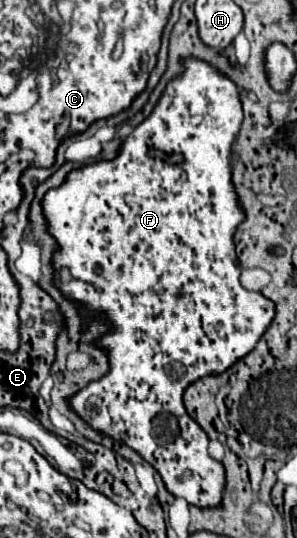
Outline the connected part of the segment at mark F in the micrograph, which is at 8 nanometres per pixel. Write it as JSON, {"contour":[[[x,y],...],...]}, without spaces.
{"contour":[[[189,56],[183,60],[183,74],[179,78],[169,80],[169,84],[165,86],[153,112],[135,128],[135,132],[131,136],[123,138],[119,152],[113,160],[99,160],[95,164],[81,166],[81,168],[69,172],[65,182],[57,188],[51,188],[41,200],[43,216],[47,222],[47,232],[57,242],[57,250],[53,252],[53,282],[55,282],[55,286],[59,288],[59,292],[67,300],[81,302],[79,312],[83,314],[83,318],[89,318],[91,314],[95,314],[95,316],[105,314],[107,322],[111,324],[111,328],[93,342],[93,344],[99,344],[99,348],[109,354],[109,372],[103,378],[89,382],[81,392],[77,392],[71,398],[71,408],[95,430],[99,430],[99,432],[127,444],[135,452],[139,452],[161,474],[167,490],[173,496],[181,496],[189,504],[199,506],[199,508],[213,508],[213,506],[221,504],[221,496],[223,496],[223,488],[225,488],[225,468],[221,462],[217,462],[209,456],[209,452],[207,452],[209,438],[203,432],[203,428],[187,414],[187,410],[183,406],[183,392],[195,380],[209,376],[209,374],[221,374],[221,372],[229,370],[237,360],[247,356],[255,348],[255,344],[259,342],[263,332],[269,328],[271,320],[275,318],[275,304],[259,292],[245,290],[239,282],[241,268],[239,268],[239,260],[235,254],[233,236],[235,236],[237,226],[245,220],[245,210],[241,208],[239,196],[237,196],[233,182],[231,182],[231,146],[237,138],[241,122],[243,122],[243,108],[241,108],[237,84],[229,76],[221,74],[209,62]]]}

